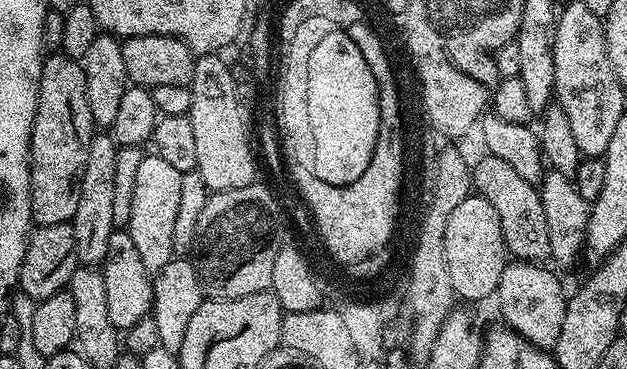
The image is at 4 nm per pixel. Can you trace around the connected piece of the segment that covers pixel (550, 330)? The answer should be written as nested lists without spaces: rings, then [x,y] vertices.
[[[512,259],[502,271],[502,279],[498,279],[498,287],[494,294],[494,302],[504,316],[503,324],[512,329],[522,339],[540,349],[551,350],[558,343],[562,321],[565,318],[568,297],[564,293],[564,285],[543,264],[523,259]]]

